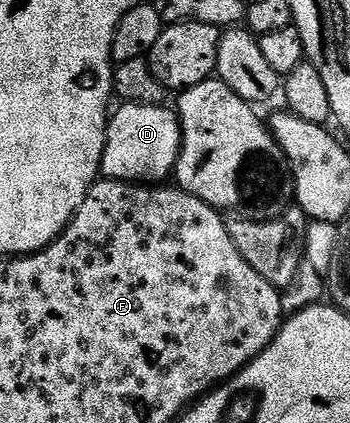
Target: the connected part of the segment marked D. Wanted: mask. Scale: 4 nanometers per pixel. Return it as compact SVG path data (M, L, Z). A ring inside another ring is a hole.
M123 102L121 106L109 116L106 124L101 174L131 185L158 185L169 180L182 148L182 125L177 114L166 105L153 107Z

